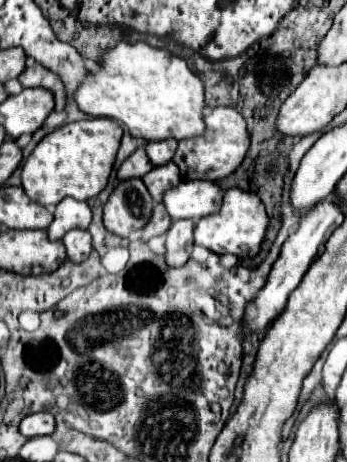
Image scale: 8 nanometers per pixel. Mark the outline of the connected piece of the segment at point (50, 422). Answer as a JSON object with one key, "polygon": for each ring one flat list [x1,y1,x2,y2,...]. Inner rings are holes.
{"polygon":[[43,411,43,413,35,413,35,415,29,415,21,421,19,425,19,431,25,435,25,437,39,437,39,435,51,435,55,431,55,419,51,413]]}

